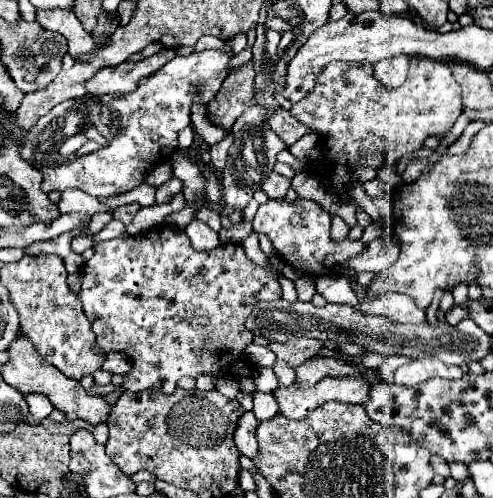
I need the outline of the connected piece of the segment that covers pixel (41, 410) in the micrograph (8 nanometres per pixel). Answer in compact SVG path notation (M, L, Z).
M29 393L25 395L25 401L29 405L29 415L27 415L27 423L39 423L41 419L49 417L49 413L53 411L49 399L45 395L39 395L39 393Z

